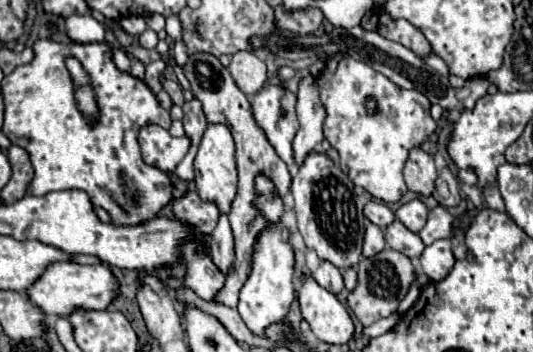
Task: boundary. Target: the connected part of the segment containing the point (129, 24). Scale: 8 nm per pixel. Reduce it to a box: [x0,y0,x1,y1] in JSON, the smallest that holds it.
[120,17,146,37]

